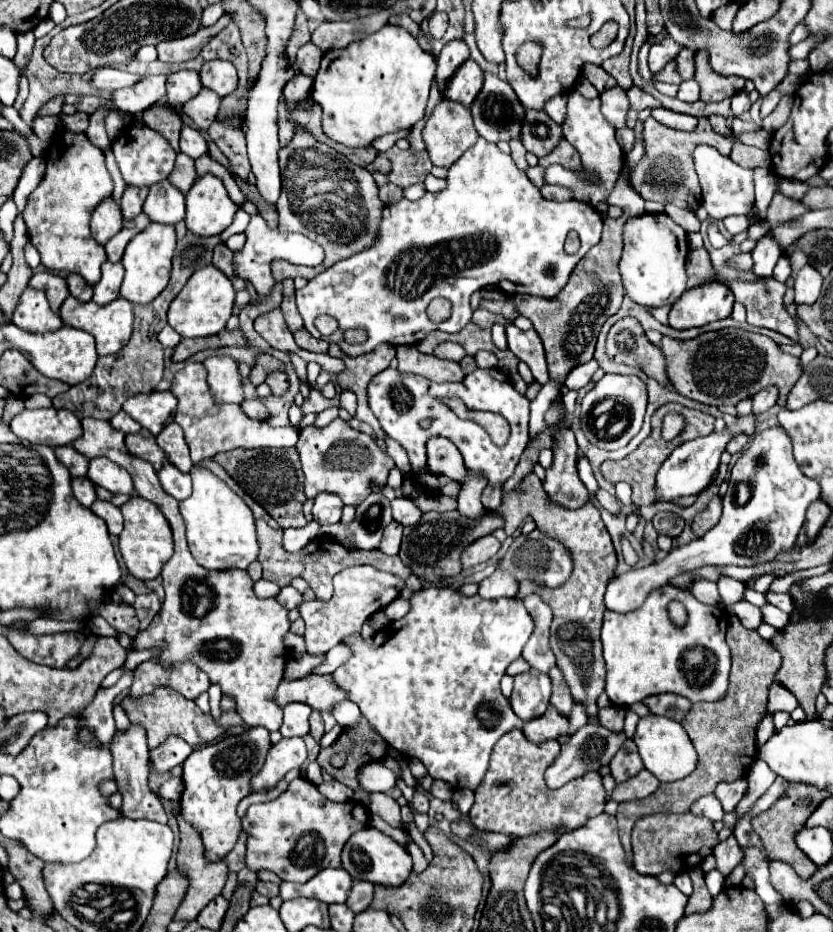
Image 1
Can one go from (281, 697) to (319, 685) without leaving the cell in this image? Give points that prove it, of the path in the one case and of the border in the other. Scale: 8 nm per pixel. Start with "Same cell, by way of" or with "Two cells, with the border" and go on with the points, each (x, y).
Same cell, by way of (300, 689)

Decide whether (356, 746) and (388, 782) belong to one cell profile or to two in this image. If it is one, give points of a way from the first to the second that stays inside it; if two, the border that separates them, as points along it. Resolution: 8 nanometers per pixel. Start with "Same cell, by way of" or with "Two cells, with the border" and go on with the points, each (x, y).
Two cells, with the border (370, 795), (364, 793), (359, 788), (358, 771), (359, 768), (364, 767), (366, 763), (381, 761)

